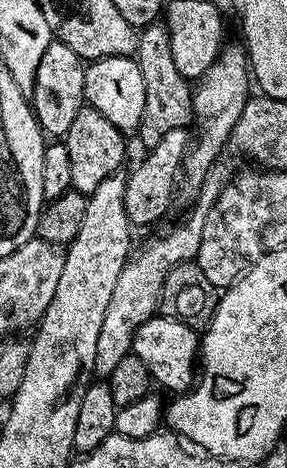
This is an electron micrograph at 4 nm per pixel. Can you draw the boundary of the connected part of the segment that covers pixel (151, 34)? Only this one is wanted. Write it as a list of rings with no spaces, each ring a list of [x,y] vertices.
[[[157,20],[151,26],[139,31],[134,55],[138,68],[142,72],[142,84],[146,84],[146,108],[142,112],[142,124],[138,138],[151,148],[162,140],[162,136],[175,129],[183,130],[193,125],[192,91],[193,83],[178,72],[174,65],[174,56],[170,49],[170,32],[163,21]]]

